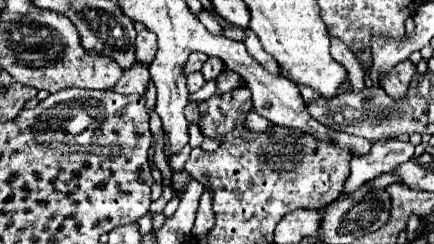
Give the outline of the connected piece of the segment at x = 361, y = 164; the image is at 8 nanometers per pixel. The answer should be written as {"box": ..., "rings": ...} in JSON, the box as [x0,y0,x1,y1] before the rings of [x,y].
{"box":[341,139,415,197],"rings":[[[399,139],[377,141],[367,157],[355,157],[351,161],[351,177],[347,179],[341,197],[353,193],[357,187],[383,173],[391,173],[399,163],[407,163],[407,159],[413,155],[413,149],[415,147],[411,143],[403,143]]]}

